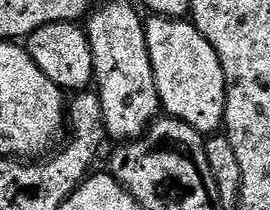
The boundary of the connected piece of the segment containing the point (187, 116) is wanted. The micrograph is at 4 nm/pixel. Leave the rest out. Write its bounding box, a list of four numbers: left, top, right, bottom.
[145,16,225,135]

